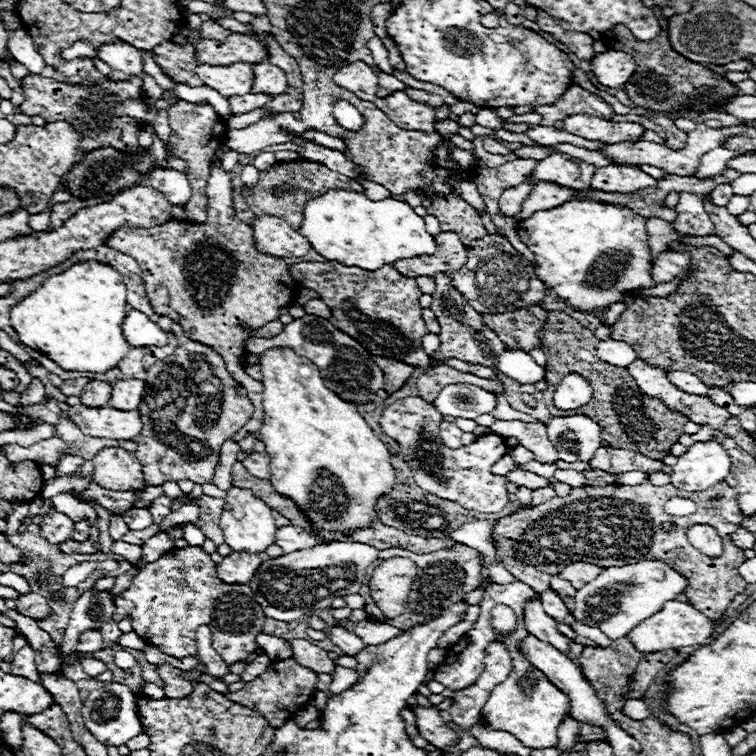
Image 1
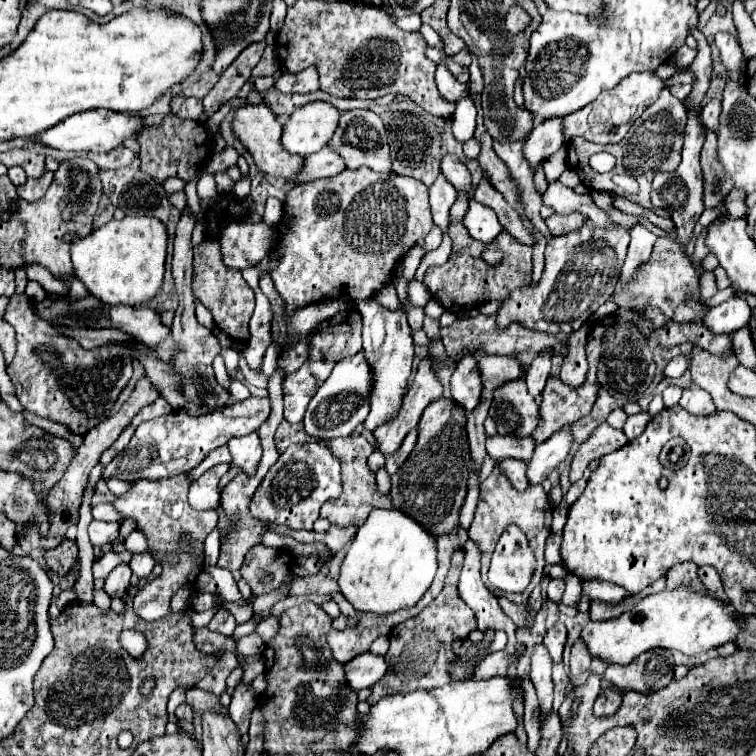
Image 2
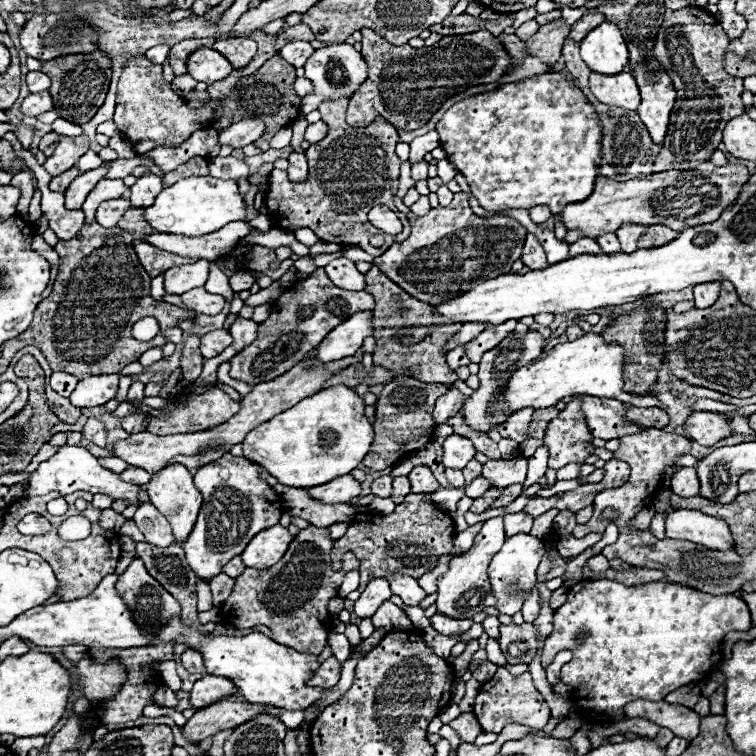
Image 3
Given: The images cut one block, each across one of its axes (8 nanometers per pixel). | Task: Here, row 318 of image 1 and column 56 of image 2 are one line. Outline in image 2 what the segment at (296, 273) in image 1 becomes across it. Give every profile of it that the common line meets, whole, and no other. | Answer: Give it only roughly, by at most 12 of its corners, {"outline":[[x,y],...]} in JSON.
{"outline":[[14,294],[8,376],[26,410],[82,436],[132,376],[122,344],[84,350]]}

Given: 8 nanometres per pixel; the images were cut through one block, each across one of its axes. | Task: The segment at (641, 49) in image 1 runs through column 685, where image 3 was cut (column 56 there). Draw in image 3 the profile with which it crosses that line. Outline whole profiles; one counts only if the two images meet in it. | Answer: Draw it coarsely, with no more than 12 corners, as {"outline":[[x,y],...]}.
{"outline":[[102,50],[42,64],[58,116],[92,120],[104,104],[112,58]]}

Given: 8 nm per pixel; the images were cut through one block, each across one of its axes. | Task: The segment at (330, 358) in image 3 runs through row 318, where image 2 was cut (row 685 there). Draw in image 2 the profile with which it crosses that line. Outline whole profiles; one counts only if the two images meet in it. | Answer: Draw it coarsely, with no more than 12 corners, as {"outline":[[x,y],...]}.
{"outline":[[364,652],[344,664],[354,692],[372,688],[388,670],[382,656]]}

